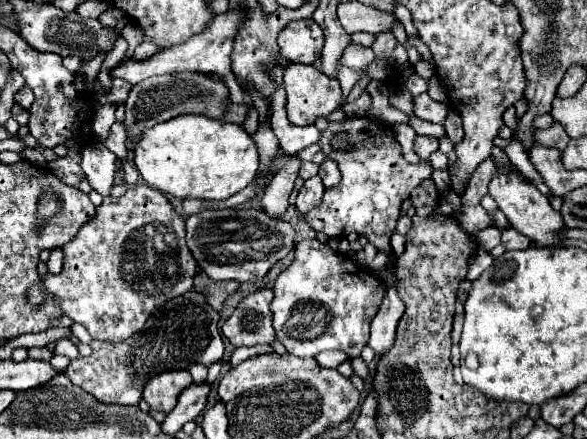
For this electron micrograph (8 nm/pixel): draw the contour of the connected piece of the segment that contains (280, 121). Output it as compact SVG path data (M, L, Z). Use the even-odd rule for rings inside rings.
M276 67L269 69L271 78L275 81L277 89L272 97L271 126L278 138L280 148L287 155L294 155L304 147L317 143L321 132L314 124L309 126L295 126L287 118L285 109L286 89L284 89L284 69Z

